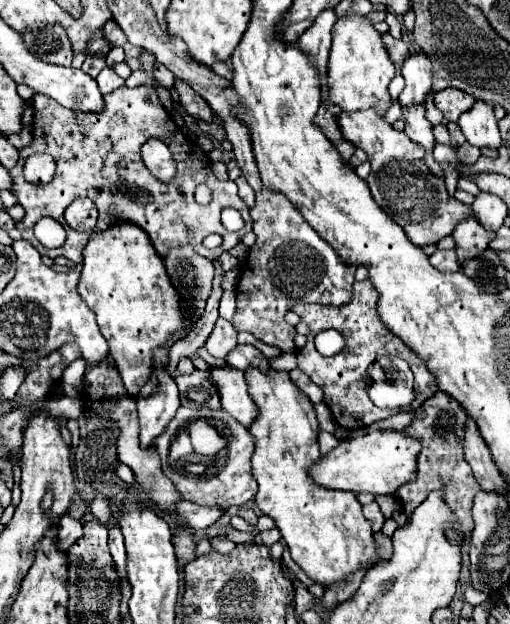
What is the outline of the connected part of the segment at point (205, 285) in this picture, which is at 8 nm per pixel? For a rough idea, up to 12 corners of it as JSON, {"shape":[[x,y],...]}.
{"shape":[[190,245],[164,267],[184,317],[196,323],[212,293],[214,263]]}

